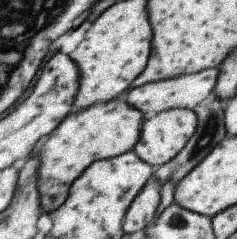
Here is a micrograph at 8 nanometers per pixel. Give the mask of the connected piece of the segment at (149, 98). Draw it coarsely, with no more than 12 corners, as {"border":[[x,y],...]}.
{"border":[[219,69],[148,82],[122,96],[150,119],[192,110],[211,95]]}

